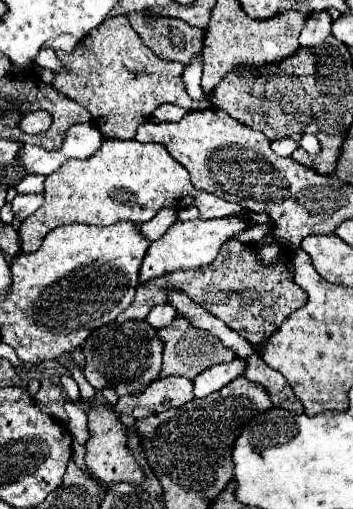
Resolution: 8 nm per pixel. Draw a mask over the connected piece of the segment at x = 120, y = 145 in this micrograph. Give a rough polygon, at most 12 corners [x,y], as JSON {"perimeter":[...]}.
{"perimeter":[[104,140],[46,176],[24,254],[58,226],[142,224],[160,208],[242,212],[196,190],[166,146]]}

